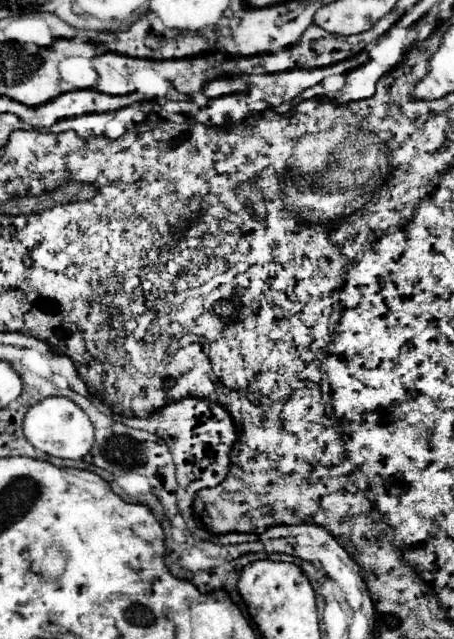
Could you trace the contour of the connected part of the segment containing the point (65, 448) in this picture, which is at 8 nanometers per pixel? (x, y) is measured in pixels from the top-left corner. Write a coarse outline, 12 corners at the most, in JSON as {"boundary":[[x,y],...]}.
{"boundary":[[65,397],[33,405],[23,433],[35,449],[83,459],[89,417]]}

